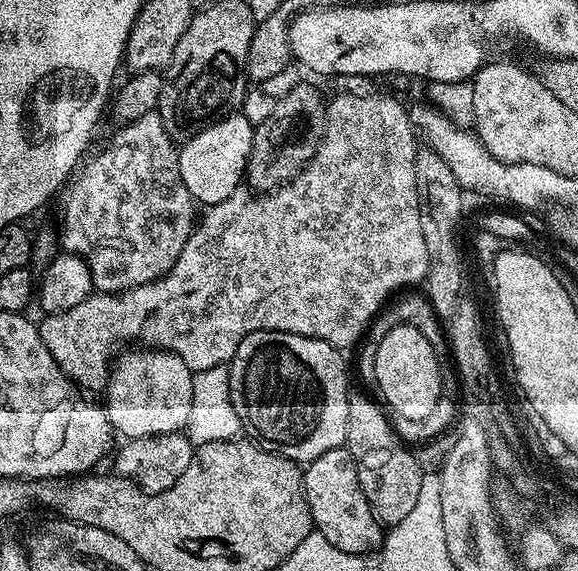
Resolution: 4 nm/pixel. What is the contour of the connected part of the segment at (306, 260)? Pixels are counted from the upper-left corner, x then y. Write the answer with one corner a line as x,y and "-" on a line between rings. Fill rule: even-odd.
340,94
333,102
331,99
326,106
324,139
320,141
316,155
304,165
304,169
292,181
277,186
271,192
261,193
257,197
260,198
257,202
248,202
254,197
251,189
239,188
226,200
207,207
203,211
204,219
201,222
199,219
195,223
192,235
186,240
182,252
178,252
172,269
163,278
143,287
144,298
140,298
141,291
139,289
125,290
117,295
93,292
86,300
82,300
82,304
74,304
74,308
58,311
56,314
44,314
42,318
44,323
41,321
38,329
41,340
45,342
45,347
49,349
60,369
77,387
78,385
103,387
106,375
110,370
108,353
119,342
124,342
127,338
141,338
144,341
141,343
155,344
170,354
177,354
182,360
182,364
193,372
231,363
241,340
259,330
273,330
274,332
317,338
323,342
329,342
337,348
354,345
359,338
365,337
368,327
372,325
373,318
380,313
385,303
397,292
403,291
405,288
412,288
412,278
420,278
420,274
424,274
426,243
422,234
418,234
418,230
416,230
416,218
408,218
408,160
410,160
408,133
413,129
410,114
408,118
403,104
388,94

